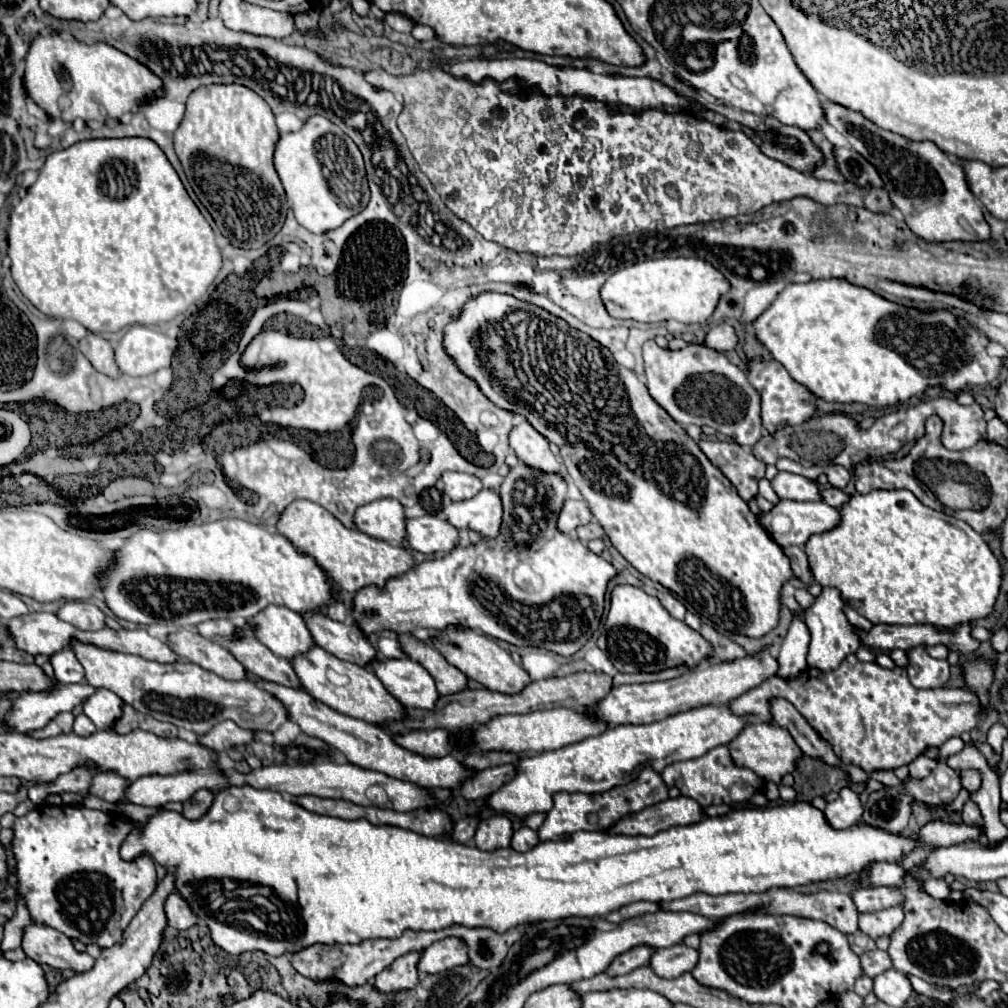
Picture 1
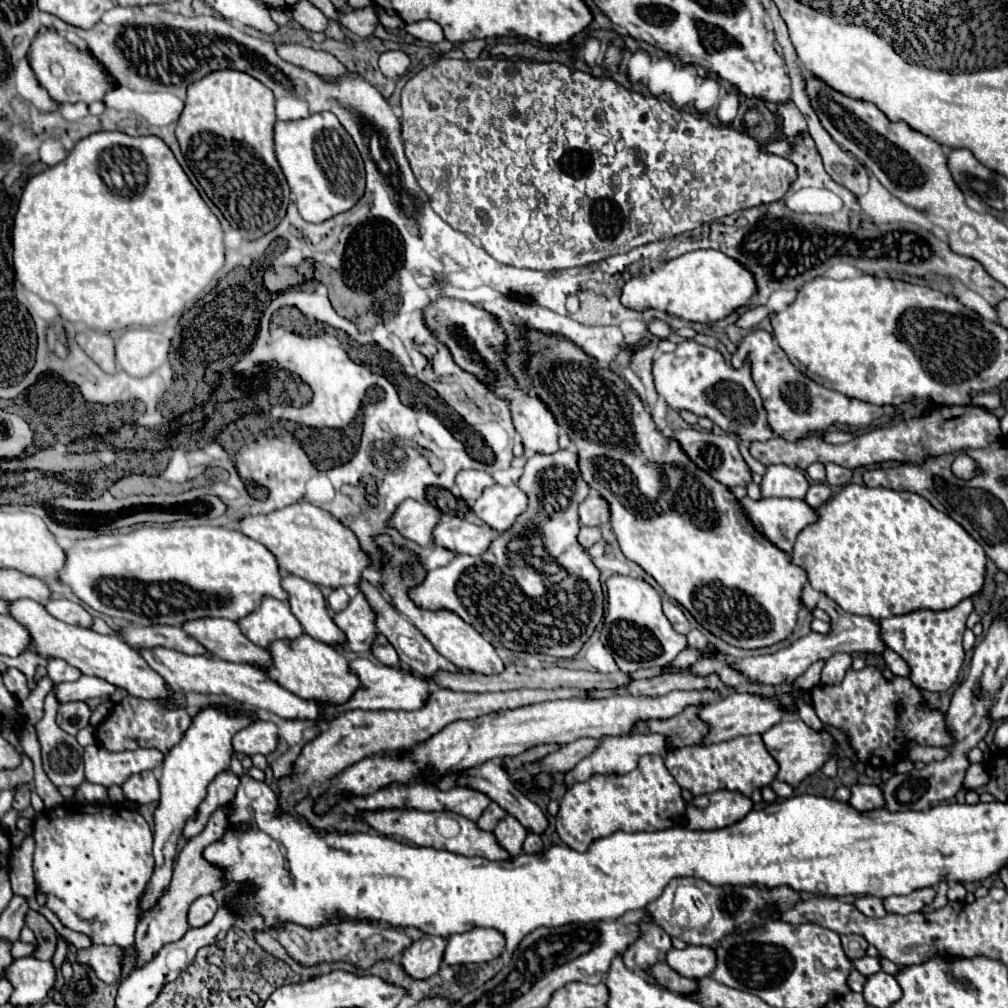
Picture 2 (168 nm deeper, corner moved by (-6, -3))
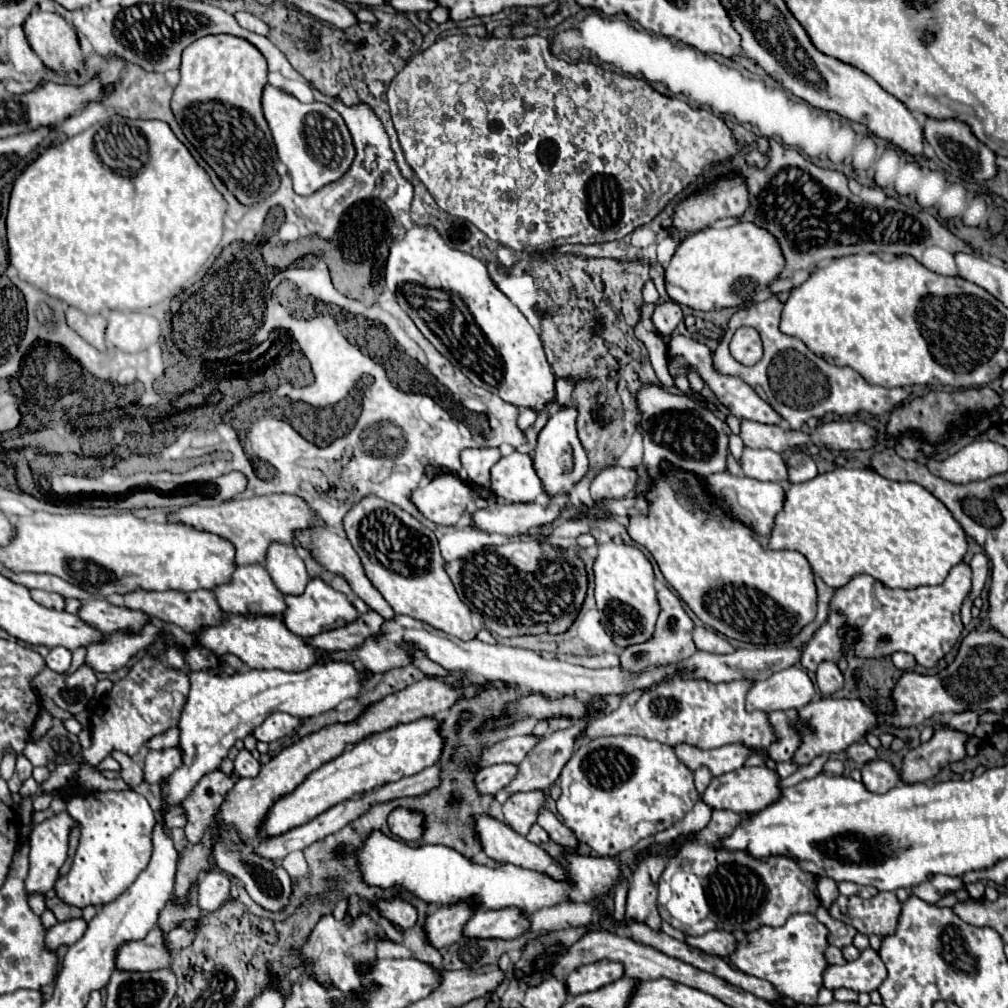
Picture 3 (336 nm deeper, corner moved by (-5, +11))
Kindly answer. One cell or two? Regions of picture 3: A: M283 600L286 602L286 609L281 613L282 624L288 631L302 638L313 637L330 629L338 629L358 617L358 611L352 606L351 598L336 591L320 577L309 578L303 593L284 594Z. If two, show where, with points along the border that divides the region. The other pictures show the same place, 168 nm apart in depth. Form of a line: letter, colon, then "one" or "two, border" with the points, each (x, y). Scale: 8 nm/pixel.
A: one

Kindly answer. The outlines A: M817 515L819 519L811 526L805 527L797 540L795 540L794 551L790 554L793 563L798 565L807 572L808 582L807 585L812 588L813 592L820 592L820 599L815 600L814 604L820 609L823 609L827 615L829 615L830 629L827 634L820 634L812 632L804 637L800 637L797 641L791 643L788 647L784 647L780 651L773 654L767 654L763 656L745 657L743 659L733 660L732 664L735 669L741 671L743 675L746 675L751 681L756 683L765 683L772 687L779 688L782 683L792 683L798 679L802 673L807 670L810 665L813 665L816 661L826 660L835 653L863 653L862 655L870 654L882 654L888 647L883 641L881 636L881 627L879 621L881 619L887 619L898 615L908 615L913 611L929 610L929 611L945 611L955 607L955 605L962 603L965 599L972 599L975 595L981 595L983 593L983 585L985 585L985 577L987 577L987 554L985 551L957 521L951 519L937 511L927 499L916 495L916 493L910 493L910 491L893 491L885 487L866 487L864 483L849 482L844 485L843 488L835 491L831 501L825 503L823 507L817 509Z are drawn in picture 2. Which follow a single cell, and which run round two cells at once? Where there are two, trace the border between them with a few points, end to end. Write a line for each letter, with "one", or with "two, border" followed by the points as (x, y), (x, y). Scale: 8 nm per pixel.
A: two, border (820, 592), (822, 591), (832, 598), (844, 610), (862, 616), (870, 616), (878, 622)

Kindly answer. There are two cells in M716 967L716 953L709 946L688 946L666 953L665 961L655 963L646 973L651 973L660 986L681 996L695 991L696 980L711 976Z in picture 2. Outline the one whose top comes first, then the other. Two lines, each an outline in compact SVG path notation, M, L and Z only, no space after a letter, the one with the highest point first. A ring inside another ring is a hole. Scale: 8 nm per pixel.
M688 946L686 949L675 949L666 953L665 962L676 974L688 979L697 980L711 976L716 967L716 953L709 946Z
M665 961L655 963L654 967L646 970L646 973L651 973L658 980L662 988L676 994L681 994L681 996L689 996L692 991L695 991L696 980L676 974L675 971L672 971L671 967L668 967Z

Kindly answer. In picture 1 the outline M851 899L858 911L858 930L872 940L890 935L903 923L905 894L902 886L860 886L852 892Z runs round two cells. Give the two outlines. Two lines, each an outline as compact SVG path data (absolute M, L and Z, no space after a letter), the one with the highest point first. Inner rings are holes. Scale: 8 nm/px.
M862 887L855 889L851 899L857 907L858 913L871 913L886 908L902 907L905 894L900 887Z
M902 907L886 908L886 910L871 913L858 913L858 930L875 940L880 936L890 935L903 923L903 920Z

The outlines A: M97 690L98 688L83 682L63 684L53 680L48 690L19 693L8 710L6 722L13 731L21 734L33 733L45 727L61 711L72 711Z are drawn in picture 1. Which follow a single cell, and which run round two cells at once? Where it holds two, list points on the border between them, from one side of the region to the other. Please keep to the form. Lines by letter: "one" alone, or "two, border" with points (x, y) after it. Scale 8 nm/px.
A: one

